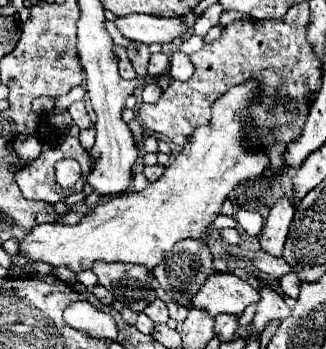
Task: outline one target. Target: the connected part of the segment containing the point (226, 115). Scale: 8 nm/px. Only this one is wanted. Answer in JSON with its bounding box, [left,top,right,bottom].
[21,81,269,273]

